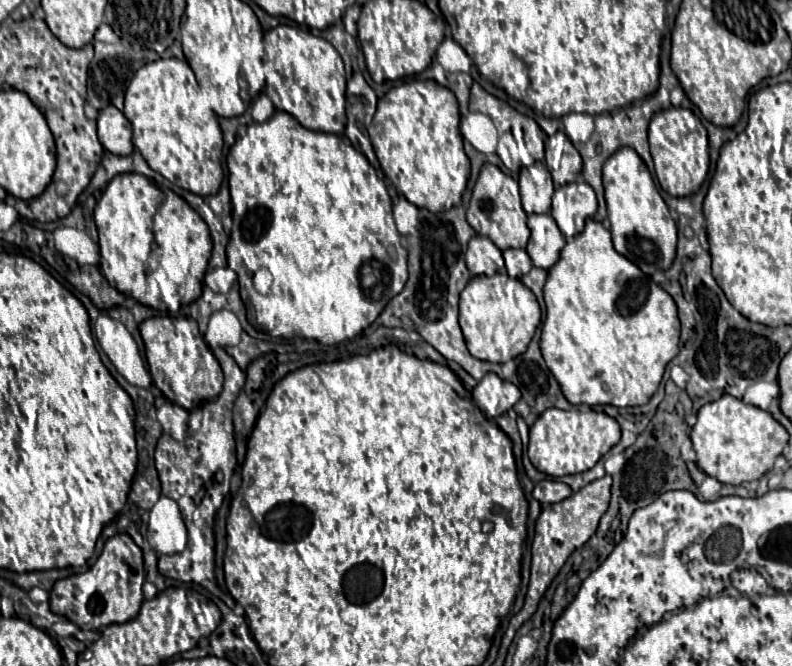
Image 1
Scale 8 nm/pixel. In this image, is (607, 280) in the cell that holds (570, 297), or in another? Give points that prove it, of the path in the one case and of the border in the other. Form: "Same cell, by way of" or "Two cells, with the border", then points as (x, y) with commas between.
Same cell, by way of (571, 292), (579, 275), (602, 270)

